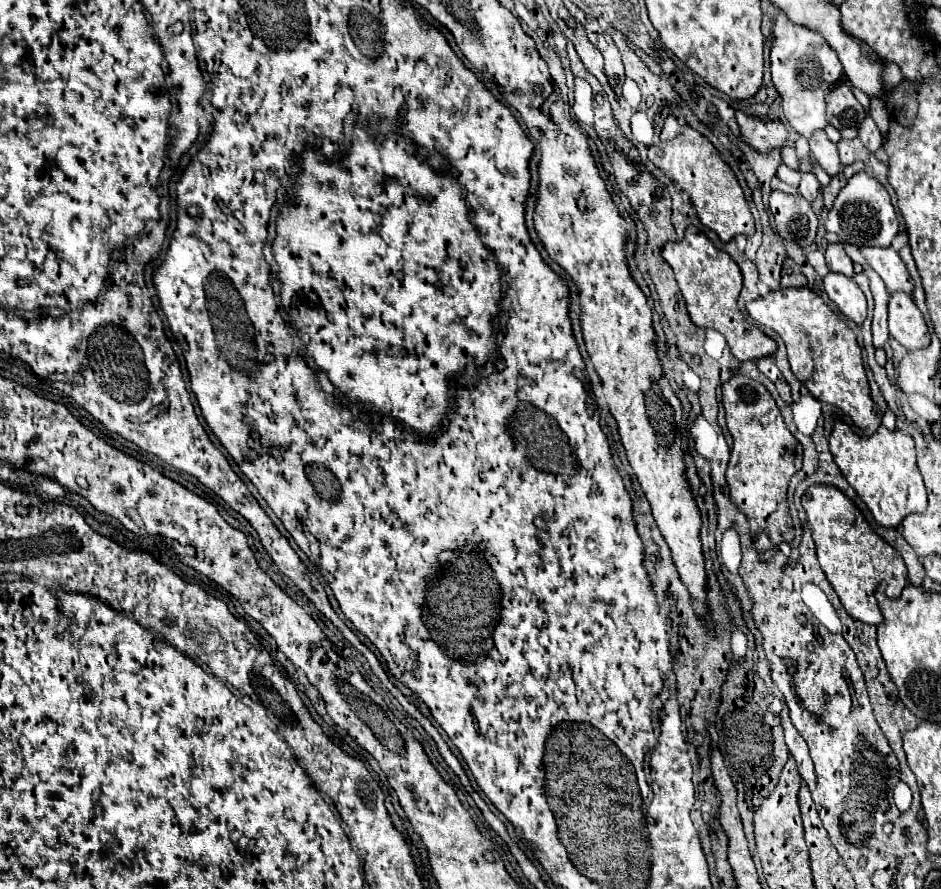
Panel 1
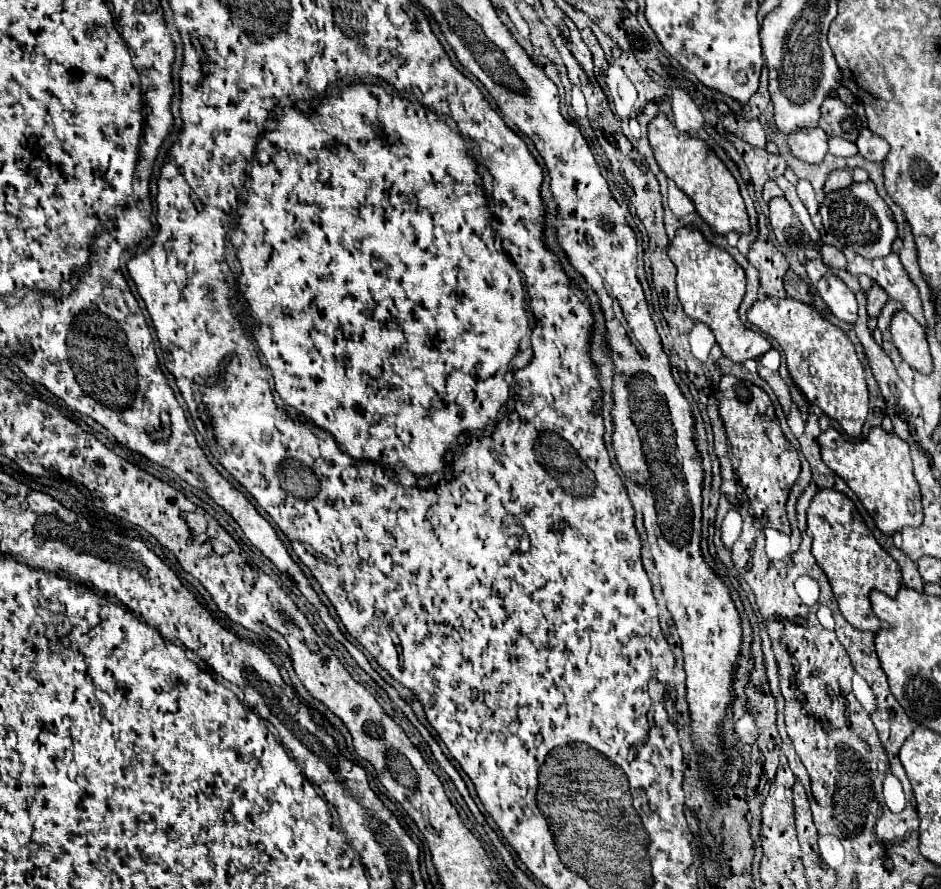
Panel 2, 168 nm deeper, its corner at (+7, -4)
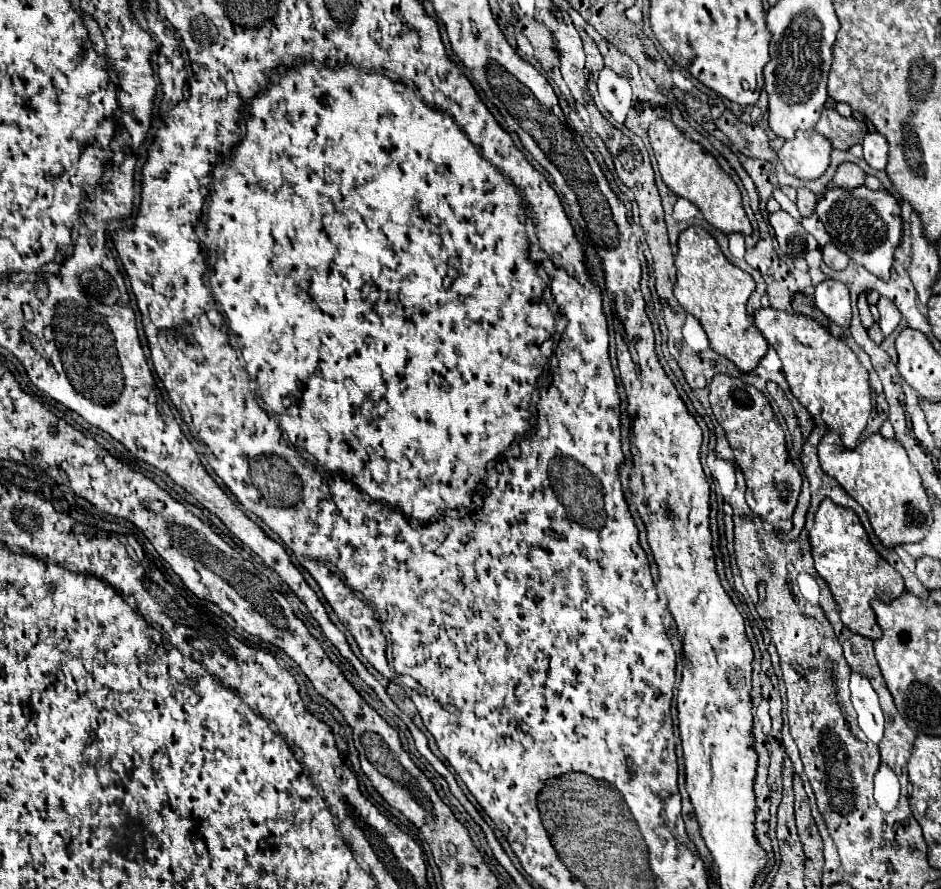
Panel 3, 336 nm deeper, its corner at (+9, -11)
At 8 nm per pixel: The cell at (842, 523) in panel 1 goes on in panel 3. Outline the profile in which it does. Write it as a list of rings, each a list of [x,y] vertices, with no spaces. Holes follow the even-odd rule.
[[[824,499],[816,511],[814,527],[810,529],[810,545],[814,567],[818,575],[828,583],[838,607],[842,623],[852,631],[868,639],[880,639],[882,631],[876,623],[876,615],[870,607],[872,599],[896,599],[904,591],[902,575],[884,561],[872,547],[868,533],[864,531],[858,515],[852,509],[836,505],[832,499]]]

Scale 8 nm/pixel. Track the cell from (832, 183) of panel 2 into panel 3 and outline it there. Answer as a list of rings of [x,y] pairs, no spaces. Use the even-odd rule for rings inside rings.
[[[842,163],[842,165],[836,169],[834,177],[832,177],[832,185],[834,185],[834,187],[854,189],[854,187],[864,185],[864,177],[866,177],[866,173],[864,173],[858,165],[854,165],[854,163]]]

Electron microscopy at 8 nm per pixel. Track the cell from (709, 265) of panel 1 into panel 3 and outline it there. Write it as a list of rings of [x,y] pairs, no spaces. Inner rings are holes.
[[[698,225],[688,227],[680,233],[674,263],[678,269],[678,279],[674,285],[674,295],[678,303],[684,307],[686,313],[694,315],[702,323],[710,339],[710,347],[718,355],[738,365],[742,373],[750,373],[768,353],[768,341],[748,321],[746,315],[746,301],[754,291],[754,279],[736,265],[732,265],[720,251],[714,237]]]

